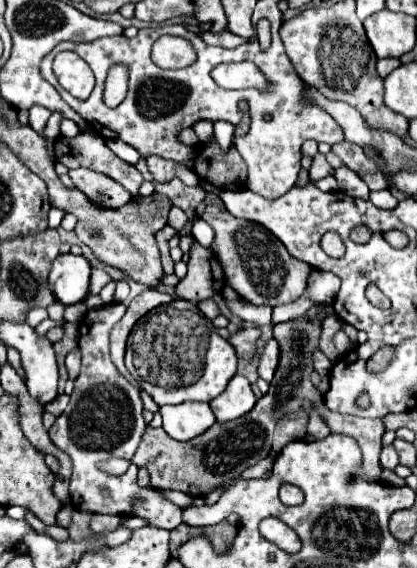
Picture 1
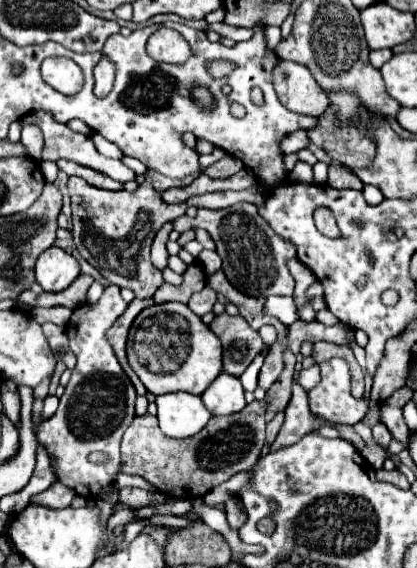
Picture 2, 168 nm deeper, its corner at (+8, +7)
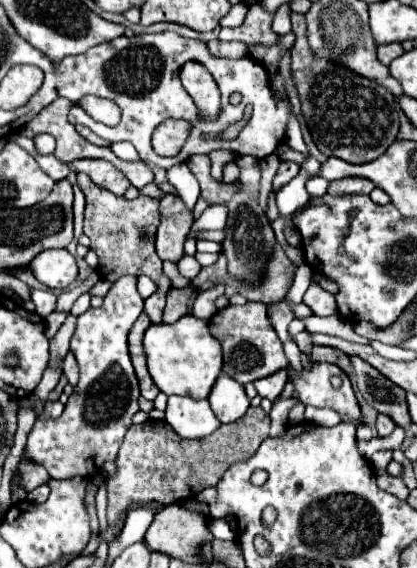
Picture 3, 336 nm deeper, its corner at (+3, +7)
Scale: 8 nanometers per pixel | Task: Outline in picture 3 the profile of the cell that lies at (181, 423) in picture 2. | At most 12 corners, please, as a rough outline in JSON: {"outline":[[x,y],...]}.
{"outline":[[168,397],[166,421],[182,439],[208,437],[220,421],[206,399]]}

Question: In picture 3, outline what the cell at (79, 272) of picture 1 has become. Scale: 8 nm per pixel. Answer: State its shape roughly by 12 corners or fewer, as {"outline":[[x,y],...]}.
{"outline":[[68,249],[38,253],[34,277],[50,289],[66,289],[78,275]]}

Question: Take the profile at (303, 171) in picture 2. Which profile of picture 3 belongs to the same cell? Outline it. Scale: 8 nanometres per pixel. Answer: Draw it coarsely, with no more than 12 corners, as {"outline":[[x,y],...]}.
{"outline":[[318,175],[306,181],[312,197],[326,195],[328,181]]}

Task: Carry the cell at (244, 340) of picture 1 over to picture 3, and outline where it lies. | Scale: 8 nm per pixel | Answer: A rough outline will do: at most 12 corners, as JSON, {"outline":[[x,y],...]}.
{"outline":[[264,303],[210,321],[224,373],[246,385],[288,365]]}

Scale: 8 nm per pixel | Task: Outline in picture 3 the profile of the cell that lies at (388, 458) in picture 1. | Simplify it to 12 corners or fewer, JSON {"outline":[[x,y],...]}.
{"outline":[[378,415],[376,433],[388,437],[396,429],[388,415]]}

